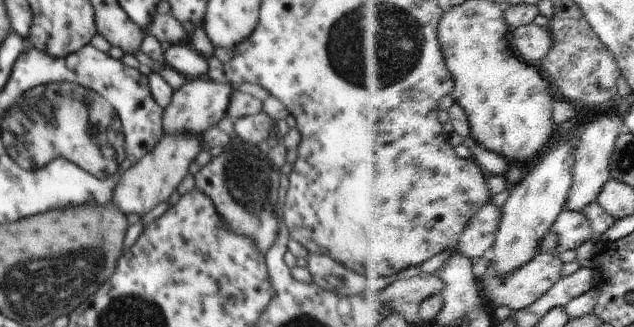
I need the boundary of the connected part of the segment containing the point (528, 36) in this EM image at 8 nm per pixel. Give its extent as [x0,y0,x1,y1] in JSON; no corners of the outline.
[512,24,555,61]

